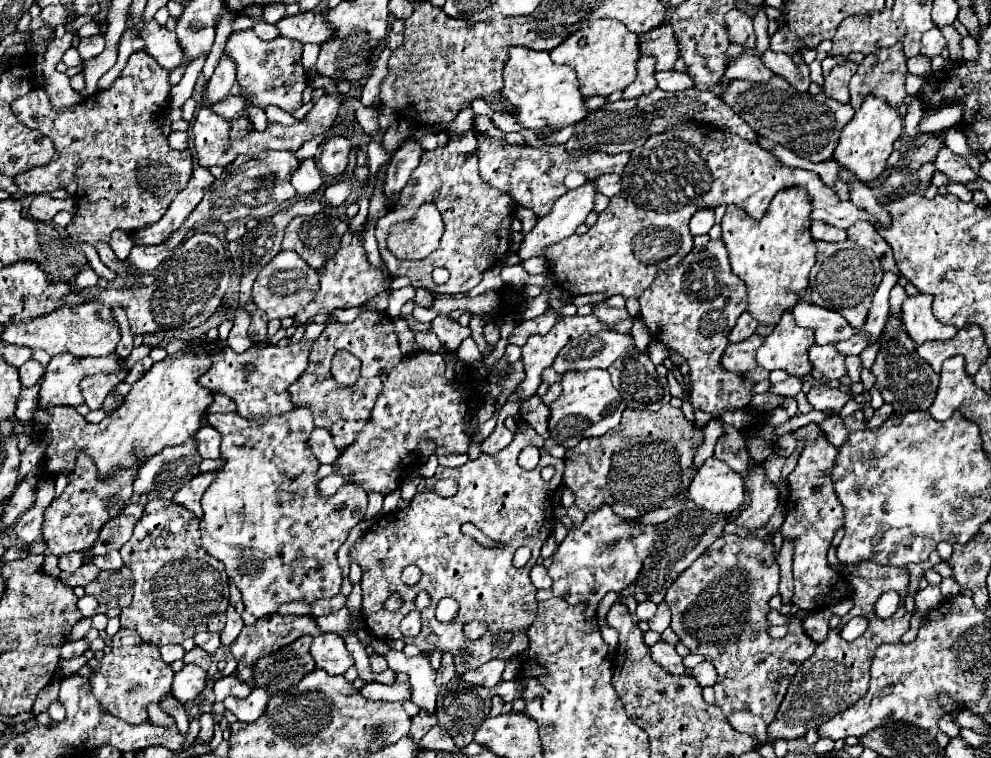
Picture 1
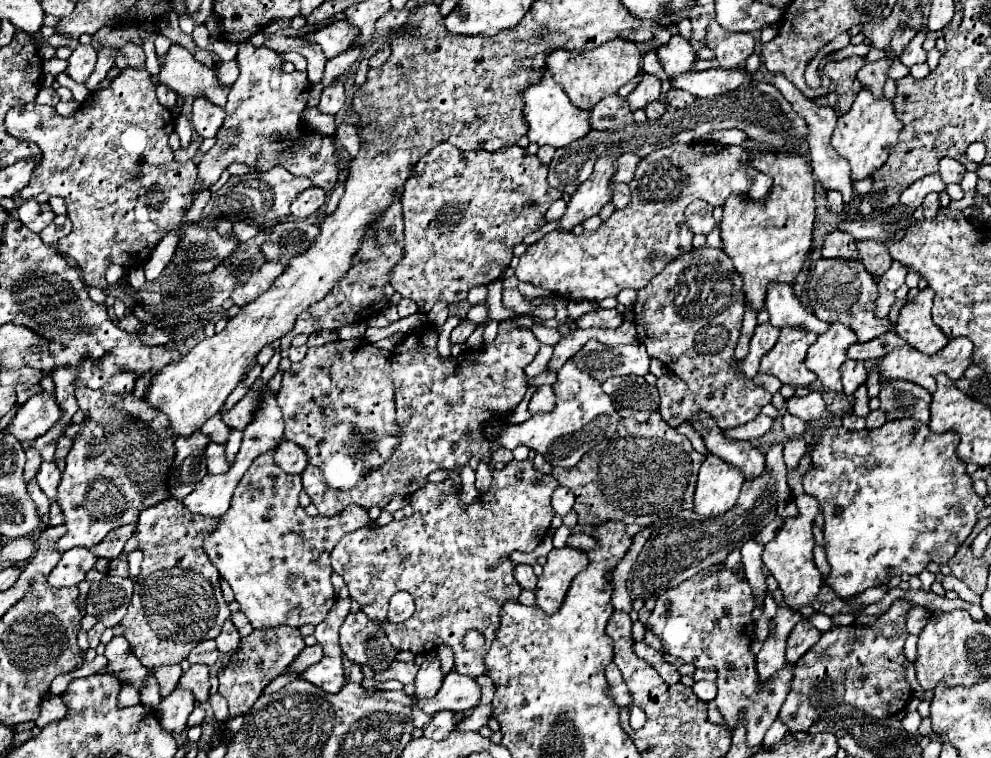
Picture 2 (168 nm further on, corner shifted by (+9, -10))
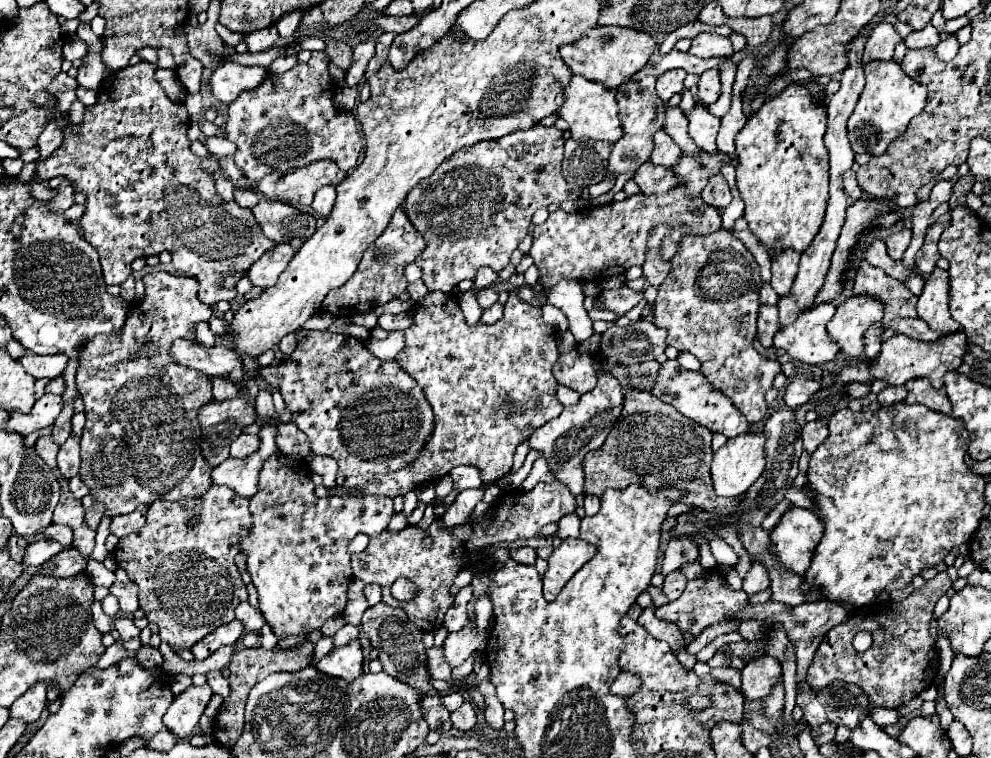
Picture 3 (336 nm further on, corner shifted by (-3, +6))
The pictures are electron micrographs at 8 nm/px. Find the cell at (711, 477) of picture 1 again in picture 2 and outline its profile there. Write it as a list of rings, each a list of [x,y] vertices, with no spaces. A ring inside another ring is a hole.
[[[714,454],[706,456],[698,472],[694,512],[700,516],[716,516],[728,512],[738,500],[742,482],[742,472],[728,466]]]

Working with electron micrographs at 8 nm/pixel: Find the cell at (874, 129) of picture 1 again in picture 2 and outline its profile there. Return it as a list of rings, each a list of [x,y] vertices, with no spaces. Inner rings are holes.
[[[862,88],[850,108],[850,112],[842,114],[838,118],[838,124],[834,128],[832,134],[832,148],[850,162],[852,168],[852,180],[864,180],[868,176],[872,176],[872,172],[876,172],[892,154],[896,142],[898,142],[898,132],[900,132],[902,124],[900,120],[894,116],[894,106],[890,100],[886,98],[874,98],[872,92],[868,88]]]

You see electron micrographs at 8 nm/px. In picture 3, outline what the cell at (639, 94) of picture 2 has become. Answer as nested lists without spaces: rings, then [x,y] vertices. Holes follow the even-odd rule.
[[[668,70],[662,76],[658,76],[658,84],[656,84],[658,96],[664,102],[668,102],[674,94],[680,94],[684,90],[684,78],[686,78],[684,70]]]

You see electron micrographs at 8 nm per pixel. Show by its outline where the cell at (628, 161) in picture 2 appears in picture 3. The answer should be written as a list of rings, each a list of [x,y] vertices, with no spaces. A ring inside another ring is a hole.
[[[664,130],[656,132],[656,136],[654,136],[654,152],[650,156],[650,160],[656,166],[674,166],[676,160],[680,160],[680,154],[682,154],[682,150],[678,148],[678,144]]]

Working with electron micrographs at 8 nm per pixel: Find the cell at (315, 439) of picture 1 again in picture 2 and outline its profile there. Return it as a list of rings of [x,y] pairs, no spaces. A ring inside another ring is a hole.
[[[280,442],[280,446],[276,448],[276,464],[290,474],[300,474],[304,472],[304,468],[308,466],[308,456],[304,452],[304,448],[300,448],[294,442]]]

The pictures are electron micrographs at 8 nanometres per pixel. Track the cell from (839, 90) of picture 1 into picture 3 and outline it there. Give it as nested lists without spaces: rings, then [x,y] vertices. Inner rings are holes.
[[[880,22],[866,42],[862,62],[868,64],[870,60],[892,60],[898,42],[902,42],[902,38],[896,28],[890,22]]]

